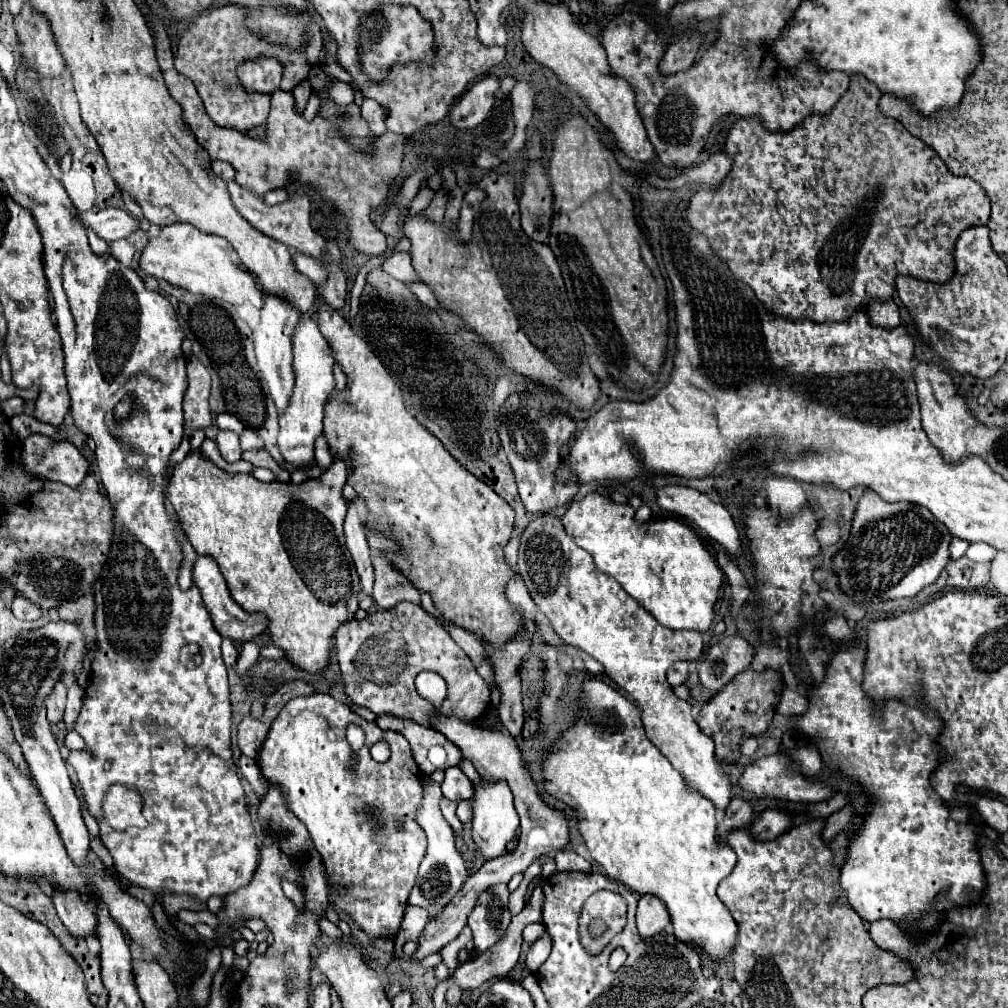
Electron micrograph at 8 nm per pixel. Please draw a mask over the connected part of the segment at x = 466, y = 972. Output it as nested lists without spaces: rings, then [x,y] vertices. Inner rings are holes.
[[[536,885],[534,891],[532,891],[532,897],[530,897],[530,901],[528,901],[528,905],[526,905],[518,915],[512,917],[512,921],[510,921],[510,925],[508,925],[504,937],[502,937],[494,947],[490,947],[488,951],[480,953],[478,959],[462,963],[462,965],[456,969],[456,973],[454,973],[454,981],[456,981],[462,989],[476,989],[476,987],[484,985],[484,983],[490,981],[490,979],[508,975],[508,973],[514,969],[514,965],[518,963],[520,945],[522,945],[522,929],[524,929],[526,925],[530,925],[530,923],[542,923],[542,905],[544,905],[544,893],[542,893],[542,887]]]

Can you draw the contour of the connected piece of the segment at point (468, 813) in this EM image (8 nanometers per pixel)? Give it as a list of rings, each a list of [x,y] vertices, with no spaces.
[[[472,799],[460,801],[457,804],[456,815],[462,823],[466,823],[472,820]]]

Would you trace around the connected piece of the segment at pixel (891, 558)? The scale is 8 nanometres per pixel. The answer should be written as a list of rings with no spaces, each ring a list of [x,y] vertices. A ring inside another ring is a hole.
[[[866,489],[866,493],[862,495],[856,507],[850,539],[846,541],[844,549],[834,557],[834,569],[840,577],[840,587],[856,603],[914,597],[920,593],[920,589],[924,589],[926,585],[932,585],[938,579],[940,571],[950,561],[950,551],[948,551],[950,541],[952,541],[952,535],[948,533],[948,529],[938,519],[932,519],[932,513],[926,507],[906,503],[906,501],[886,503],[884,499],[880,499],[876,491]]]

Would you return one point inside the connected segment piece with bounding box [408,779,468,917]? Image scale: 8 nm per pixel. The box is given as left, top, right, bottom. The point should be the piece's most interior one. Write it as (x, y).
(443, 871)

